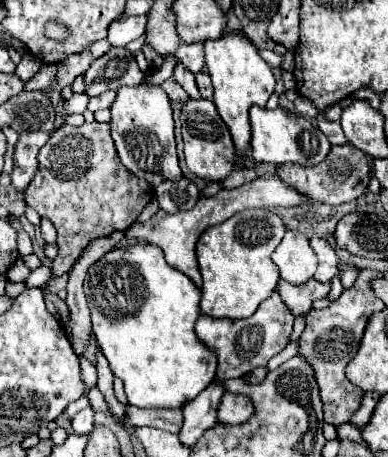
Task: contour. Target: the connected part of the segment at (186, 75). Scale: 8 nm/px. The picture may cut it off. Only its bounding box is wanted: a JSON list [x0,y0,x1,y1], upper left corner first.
[173,65,201,99]

